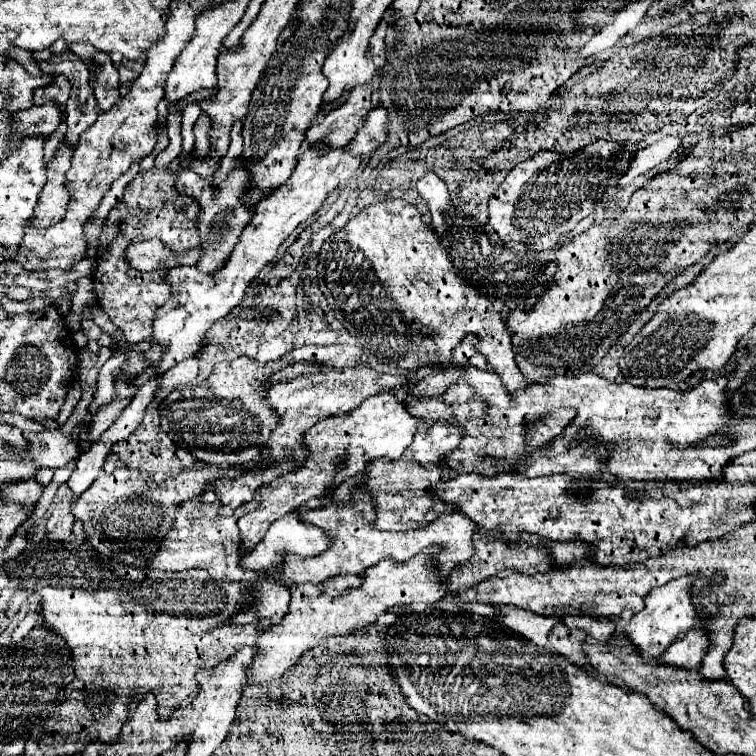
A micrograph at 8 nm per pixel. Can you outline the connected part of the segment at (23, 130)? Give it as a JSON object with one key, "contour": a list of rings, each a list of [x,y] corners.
{"contour":[[[44,103],[44,105],[34,105],[30,109],[18,111],[14,115],[14,129],[18,131],[18,141],[26,135],[50,135],[60,127],[64,113],[56,103]]]}

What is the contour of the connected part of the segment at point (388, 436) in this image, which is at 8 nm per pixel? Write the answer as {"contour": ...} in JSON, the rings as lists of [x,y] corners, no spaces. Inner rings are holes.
{"contour":[[[392,391],[378,393],[374,397],[368,397],[358,409],[348,411],[344,415],[328,417],[320,423],[316,423],[312,429],[306,433],[306,443],[308,443],[308,459],[306,465],[296,467],[290,473],[284,473],[276,477],[272,483],[266,483],[260,487],[260,505],[258,509],[246,513],[244,517],[238,519],[240,527],[240,553],[248,555],[252,547],[264,537],[268,531],[268,525],[276,521],[278,517],[286,515],[288,511],[300,507],[304,501],[318,497],[324,489],[328,487],[338,487],[344,479],[350,475],[356,475],[366,469],[366,465],[378,457],[388,457],[388,459],[400,459],[400,455],[406,451],[406,447],[412,443],[414,433],[418,431],[422,419],[416,419],[414,415],[408,413],[404,403],[392,395]],[[344,459],[344,465],[336,465],[336,461]]]}

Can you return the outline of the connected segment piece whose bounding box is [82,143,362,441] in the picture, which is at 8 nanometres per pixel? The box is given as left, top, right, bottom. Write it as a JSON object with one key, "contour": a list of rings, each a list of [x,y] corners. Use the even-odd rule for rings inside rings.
{"contour":[[[326,143],[310,145],[302,157],[298,159],[298,165],[294,167],[292,175],[288,177],[288,183],[284,187],[278,187],[276,191],[270,191],[258,205],[256,215],[248,223],[248,227],[242,233],[240,243],[234,247],[232,255],[228,257],[224,269],[218,273],[202,273],[196,267],[174,267],[166,271],[166,281],[172,289],[170,299],[156,309],[154,317],[154,333],[150,343],[150,349],[146,353],[128,353],[128,363],[122,369],[122,377],[116,379],[116,397],[110,405],[104,405],[98,409],[98,413],[86,417],[82,423],[92,425],[90,441],[96,441],[120,415],[120,411],[128,405],[128,401],[134,397],[136,389],[132,387],[132,379],[138,377],[148,365],[160,363],[160,371],[166,371],[180,361],[192,357],[206,345],[206,331],[210,329],[210,323],[216,319],[226,317],[240,301],[244,299],[246,287],[256,279],[256,275],[276,257],[278,247],[282,241],[308,217],[312,217],[322,203],[326,201],[328,193],[332,193],[340,183],[348,181],[360,167],[362,157],[352,155],[346,147],[330,147]]]}

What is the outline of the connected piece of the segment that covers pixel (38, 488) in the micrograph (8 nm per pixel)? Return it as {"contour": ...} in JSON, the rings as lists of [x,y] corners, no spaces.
{"contour":[[[28,479],[28,483],[12,483],[12,487],[6,487],[2,497],[4,497],[4,503],[16,503],[20,507],[34,507],[42,495],[42,489],[44,487],[36,479]]]}

